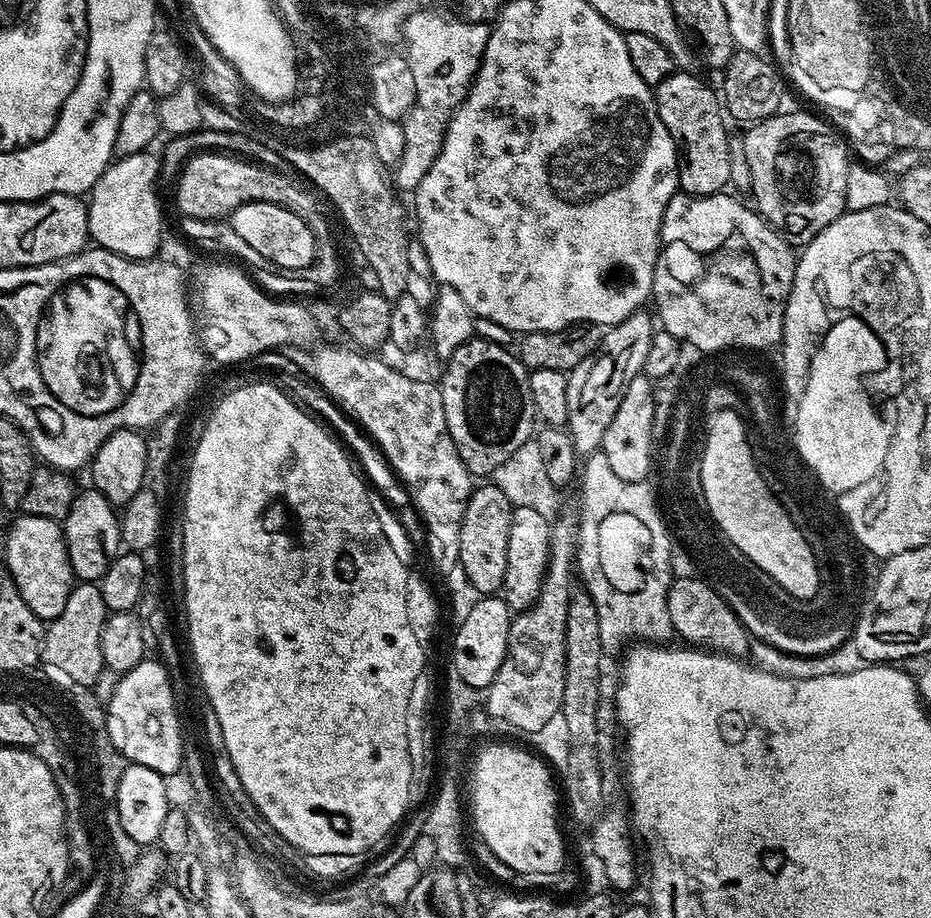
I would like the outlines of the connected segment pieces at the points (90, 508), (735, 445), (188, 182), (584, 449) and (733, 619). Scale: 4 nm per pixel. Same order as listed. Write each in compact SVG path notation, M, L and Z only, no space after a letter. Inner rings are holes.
M88 486L77 491L70 510L62 522L66 550L70 554L72 575L80 582L99 582L104 577L112 561L120 555L120 516L117 509L102 493Z
M731 408L713 412L707 417L707 436L701 454L700 477L706 494L708 515L778 586L782 586L799 600L811 600L819 590L819 572L814 554L803 537L802 531L791 520L782 502L775 496L767 479L755 464L748 441L748 430L743 415Z
M202 152L191 156L180 169L174 187L181 217L223 221L231 217L232 212L238 210L238 206L246 206L250 202L270 202L290 211L297 207L298 214L312 216L309 195L297 191L288 180L273 176L272 173L260 172L259 169L250 168L248 165L237 164L218 152Z
M641 310L626 318L621 324L611 325L600 339L600 345L592 353L590 359L582 361L577 368L567 373L568 389L566 390L566 406L568 407L568 423L566 431L572 438L576 455L587 458L594 452L601 451L606 434L606 426L614 422L614 414L618 414L618 406L622 402L624 392L635 376L641 375L646 362L646 350L650 350L654 325Z
M673 579L668 591L668 609L670 610L672 631L677 637L681 636L684 639L681 641L685 645L700 646L705 640L708 643L705 645L709 649L721 654L737 658L745 655L743 652L748 648L750 634L716 591L709 591L705 585L693 583L693 580Z

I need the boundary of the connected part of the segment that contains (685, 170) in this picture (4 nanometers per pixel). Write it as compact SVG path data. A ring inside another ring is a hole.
M673 71L672 75L655 85L654 95L658 106L658 118L666 122L666 130L670 130L670 138L676 140L680 157L679 191L689 196L715 196L723 193L730 184L730 150L728 149L730 133L728 133L727 126L724 125L726 116L722 111L721 97L717 93L715 96L699 80L700 78L699 75L690 72Z

